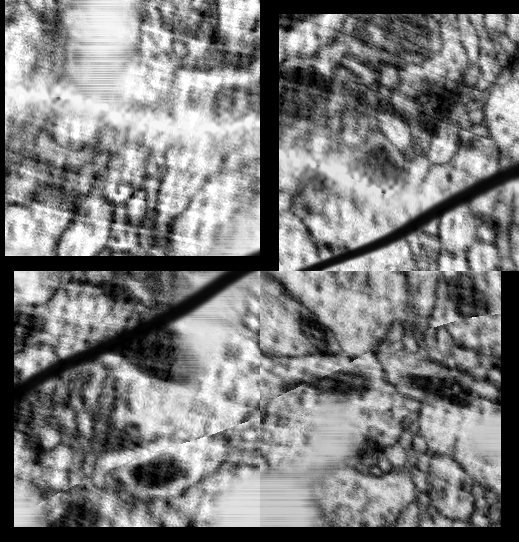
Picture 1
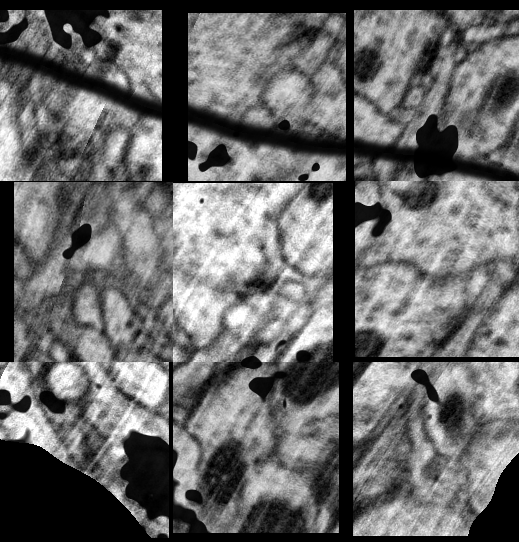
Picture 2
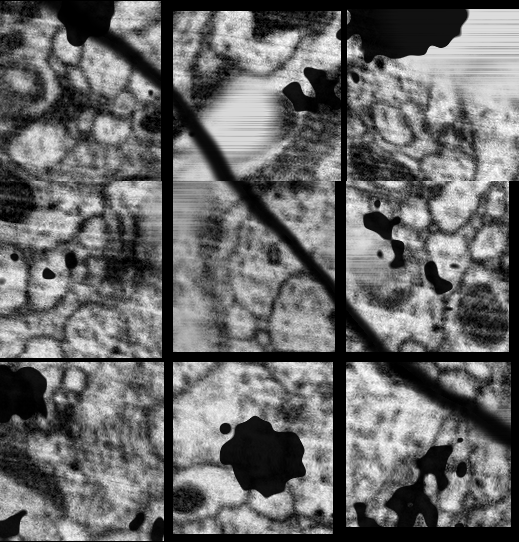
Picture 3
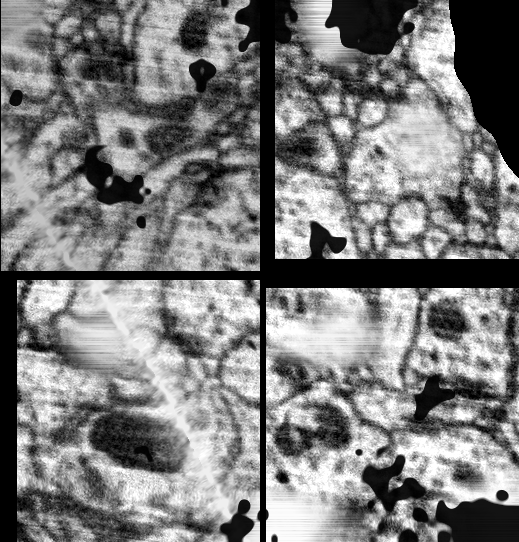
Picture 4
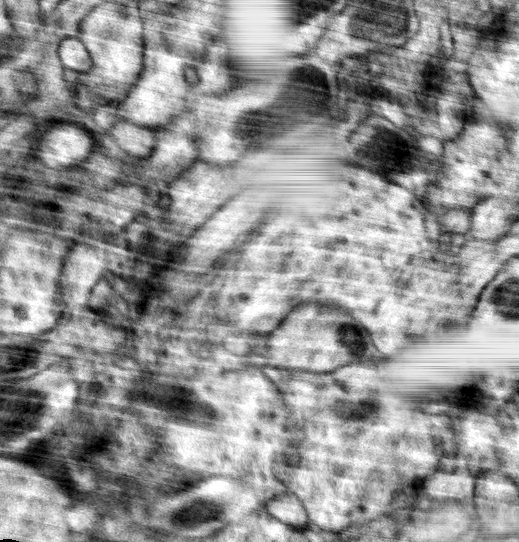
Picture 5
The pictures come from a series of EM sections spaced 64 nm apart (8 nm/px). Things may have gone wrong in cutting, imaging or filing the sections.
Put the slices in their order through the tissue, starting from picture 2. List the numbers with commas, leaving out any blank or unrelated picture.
2, 4, 1, 5, 3

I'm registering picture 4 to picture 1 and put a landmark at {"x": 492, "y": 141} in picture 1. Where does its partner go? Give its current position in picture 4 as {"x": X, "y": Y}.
{"x": 424, "y": 91}

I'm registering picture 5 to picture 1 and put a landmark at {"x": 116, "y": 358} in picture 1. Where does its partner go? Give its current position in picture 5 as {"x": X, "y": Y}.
{"x": 141, "y": 408}

